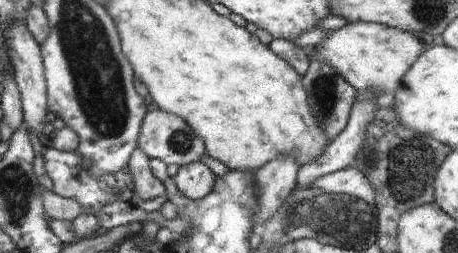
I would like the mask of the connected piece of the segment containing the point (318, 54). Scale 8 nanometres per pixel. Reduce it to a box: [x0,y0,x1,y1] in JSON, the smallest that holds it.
[313,21,429,96]

